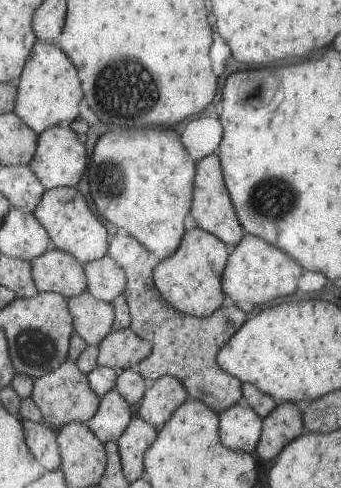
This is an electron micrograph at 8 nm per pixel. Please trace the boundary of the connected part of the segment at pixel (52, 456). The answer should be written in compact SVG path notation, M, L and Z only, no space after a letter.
M26 421L22 426L24 426L24 444L28 446L30 454L46 471L60 468L61 458L56 442L56 429L44 422Z

